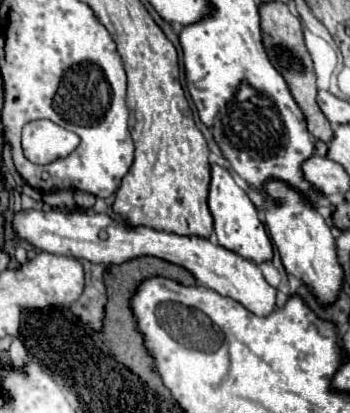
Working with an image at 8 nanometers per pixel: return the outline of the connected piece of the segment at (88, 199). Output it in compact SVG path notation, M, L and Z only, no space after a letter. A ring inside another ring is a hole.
M75 192L75 204L77 204L79 210L93 208L93 204L95 204L95 196L93 196L93 194L87 194L87 192Z

